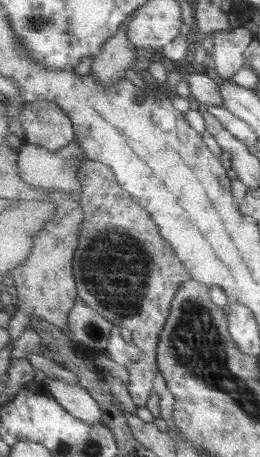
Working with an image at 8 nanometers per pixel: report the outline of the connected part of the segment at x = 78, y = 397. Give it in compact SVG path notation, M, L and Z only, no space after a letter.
M45 379L53 396L73 416L84 420L87 424L97 424L104 420L104 412L95 396L80 383L67 382L63 379Z

